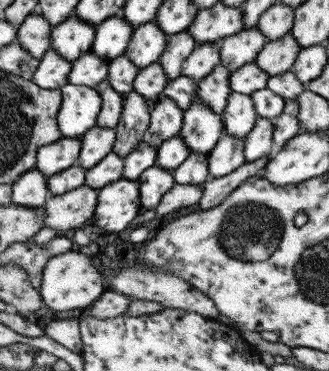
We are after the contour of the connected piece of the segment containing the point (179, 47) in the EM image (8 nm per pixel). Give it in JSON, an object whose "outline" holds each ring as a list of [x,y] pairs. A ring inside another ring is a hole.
{"outline":[[[186,30],[167,36],[165,48],[158,61],[167,80],[173,80],[181,74],[182,63],[196,46],[195,40]]]}

